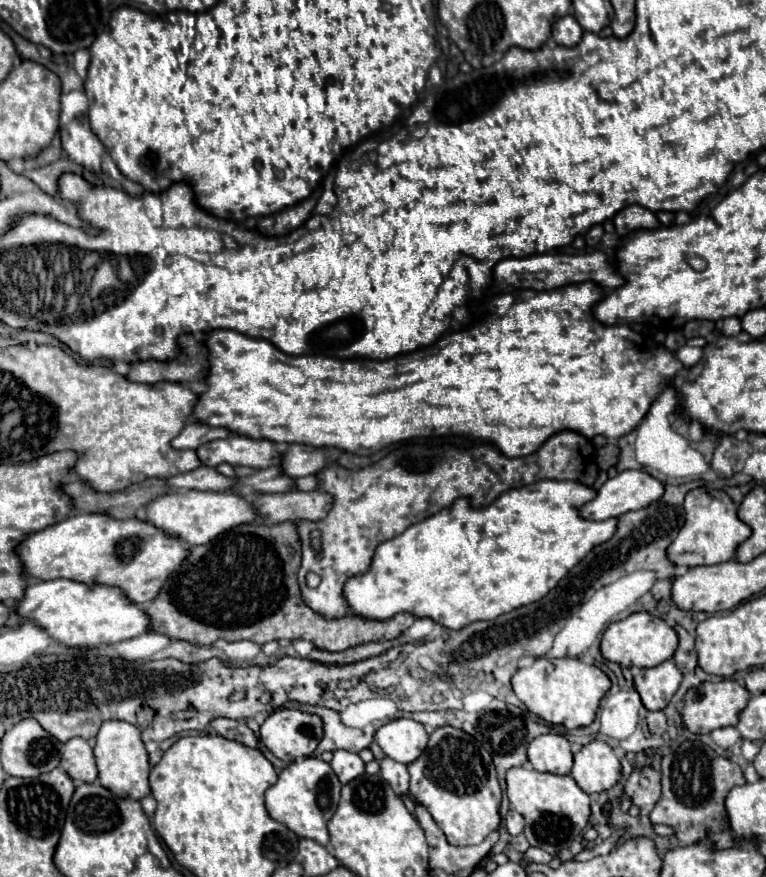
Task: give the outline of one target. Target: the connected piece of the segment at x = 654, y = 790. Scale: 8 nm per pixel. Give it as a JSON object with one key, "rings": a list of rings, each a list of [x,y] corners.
{"rings":[[[650,766],[636,768],[630,774],[624,792],[632,800],[632,804],[636,804],[640,812],[648,816],[656,802],[660,800],[660,772],[652,770]]]}

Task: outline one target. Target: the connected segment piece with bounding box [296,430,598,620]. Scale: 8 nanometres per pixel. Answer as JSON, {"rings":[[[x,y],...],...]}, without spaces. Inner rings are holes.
{"rings":[[[568,430],[550,436],[534,454],[524,458],[508,458],[488,442],[476,444],[470,452],[430,448],[412,442],[394,448],[380,462],[362,470],[348,470],[336,464],[328,464],[316,472],[316,478],[318,490],[334,498],[330,514],[320,522],[296,522],[302,542],[302,566],[298,570],[302,600],[308,608],[328,620],[346,616],[348,606],[342,596],[342,586],[348,578],[368,572],[376,546],[402,534],[408,526],[426,520],[442,508],[448,508],[460,496],[470,498],[472,506],[482,508],[494,502],[502,492],[534,484],[536,480],[572,480],[584,486],[592,486],[596,474],[598,468],[592,442]],[[314,528],[322,532],[322,554],[316,554],[308,546],[308,534]],[[308,572],[316,572],[322,578],[320,586],[314,590],[306,586],[304,576]]]}

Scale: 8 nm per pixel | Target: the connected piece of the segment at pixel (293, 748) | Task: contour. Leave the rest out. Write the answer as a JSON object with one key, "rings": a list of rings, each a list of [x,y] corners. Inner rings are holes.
{"rings":[[[290,708],[274,710],[260,726],[262,744],[284,762],[310,756],[322,736],[322,720],[318,716]]]}

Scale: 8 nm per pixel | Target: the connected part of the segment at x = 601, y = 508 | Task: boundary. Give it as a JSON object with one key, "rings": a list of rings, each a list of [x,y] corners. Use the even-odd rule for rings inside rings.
{"rings":[[[624,470],[624,472],[616,474],[614,478],[606,480],[606,482],[598,488],[596,496],[594,496],[590,502],[586,502],[584,506],[578,508],[578,514],[580,514],[580,518],[584,518],[584,520],[608,520],[608,518],[618,518],[618,516],[622,516],[622,514],[626,514],[626,512],[646,508],[650,502],[658,500],[662,494],[664,494],[664,484],[662,484],[658,478],[650,476],[650,474],[644,472],[644,470]]]}

